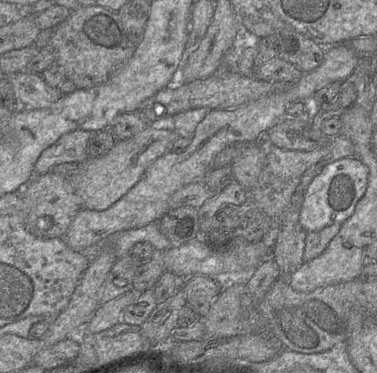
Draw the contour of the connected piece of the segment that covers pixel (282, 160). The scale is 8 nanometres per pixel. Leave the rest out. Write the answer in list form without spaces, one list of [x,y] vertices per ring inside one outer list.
[[[342,133],[330,138],[316,150],[298,151],[281,149],[272,145],[266,151],[266,160],[255,188],[248,191],[249,198],[256,203],[271,219],[272,227],[263,237],[262,241],[271,250],[274,249],[280,227],[291,205],[296,191],[306,191],[312,180],[321,173],[323,168],[343,157],[354,155],[354,147],[351,140]]]

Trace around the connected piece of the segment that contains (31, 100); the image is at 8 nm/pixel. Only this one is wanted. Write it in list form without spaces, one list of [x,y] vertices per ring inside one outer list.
[[[20,72],[8,78],[24,109],[46,108],[63,96],[58,88],[49,86],[40,74]]]

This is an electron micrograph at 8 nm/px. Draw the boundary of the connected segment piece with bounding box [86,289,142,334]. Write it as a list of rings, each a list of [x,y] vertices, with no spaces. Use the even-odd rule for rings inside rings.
[[[132,289],[115,299],[101,303],[87,323],[86,334],[98,333],[118,324],[120,314],[141,295],[142,292]]]

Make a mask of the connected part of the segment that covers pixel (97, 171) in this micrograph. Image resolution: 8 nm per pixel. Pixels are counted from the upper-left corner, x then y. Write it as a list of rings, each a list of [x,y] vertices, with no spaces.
[[[149,126],[130,139],[117,140],[105,155],[89,157],[82,162],[81,168],[70,177],[81,199],[82,208],[97,211],[109,208],[140,180],[156,159],[172,149],[178,138],[177,132],[172,128]]]

